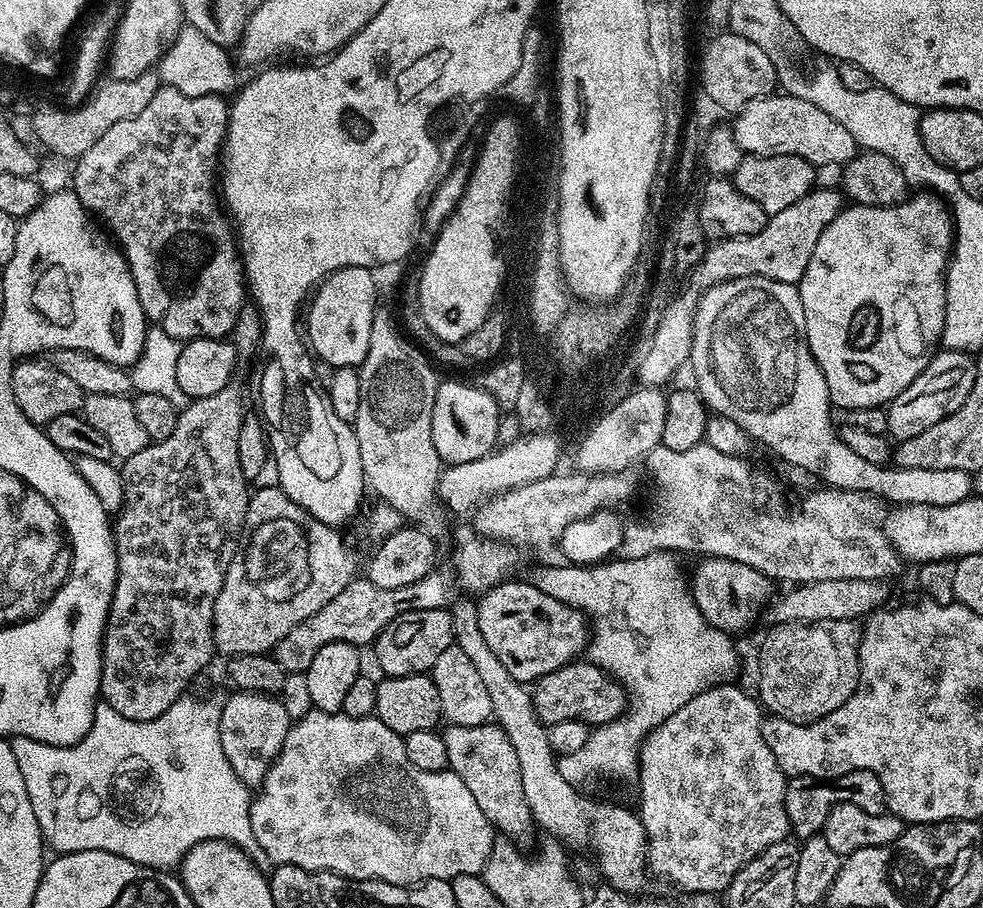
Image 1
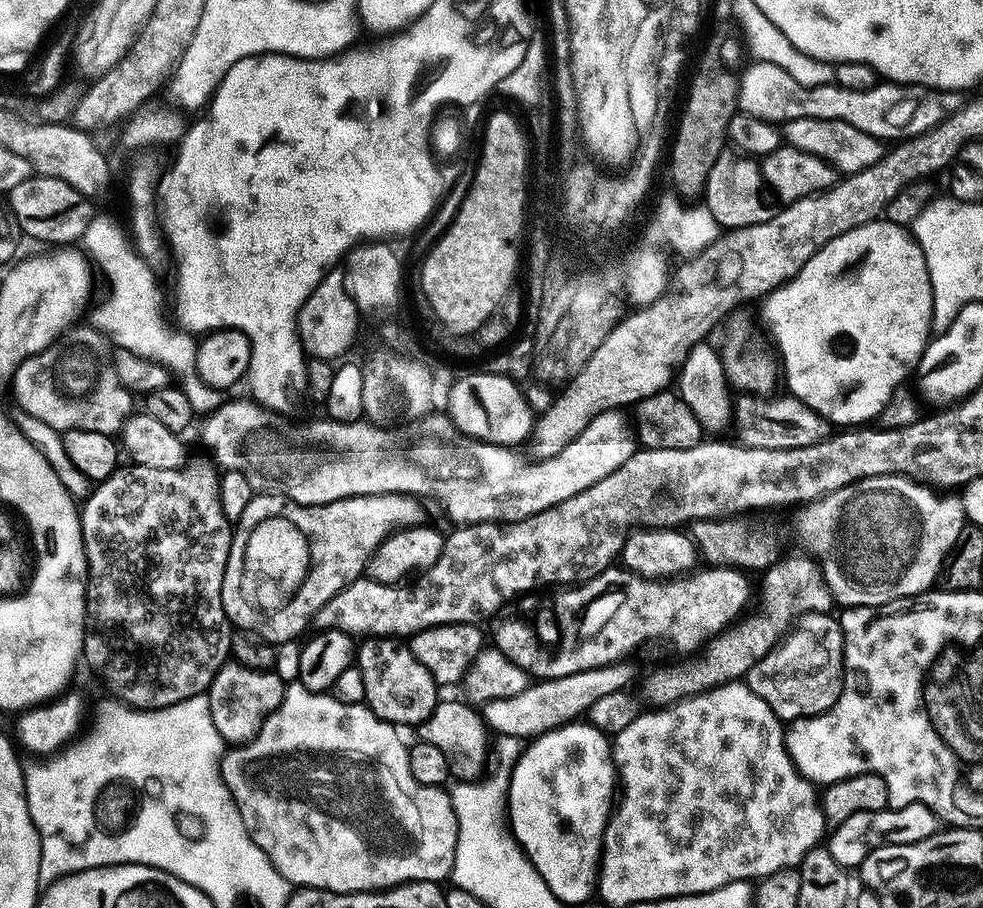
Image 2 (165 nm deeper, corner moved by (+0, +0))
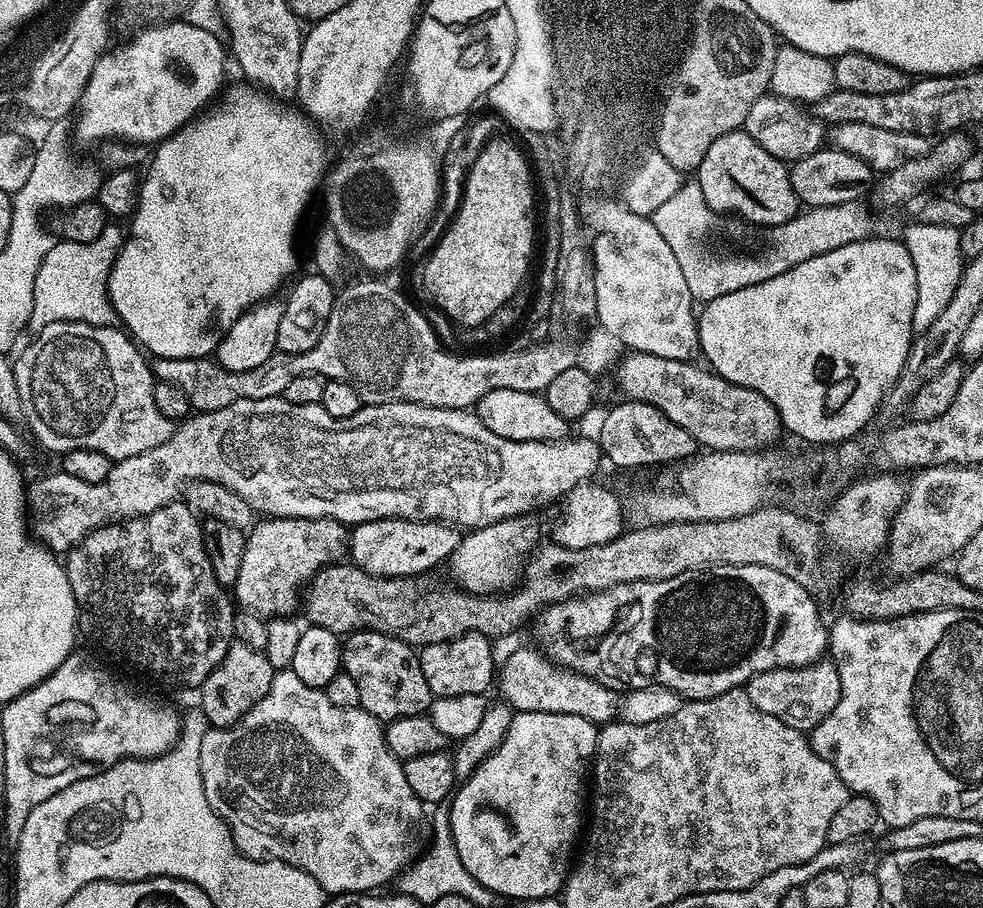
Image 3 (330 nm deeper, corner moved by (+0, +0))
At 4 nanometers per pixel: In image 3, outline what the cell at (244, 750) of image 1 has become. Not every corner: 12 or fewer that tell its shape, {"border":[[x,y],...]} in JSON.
{"border":[[239,642],[198,689],[214,728],[229,728],[270,688],[263,652]]}

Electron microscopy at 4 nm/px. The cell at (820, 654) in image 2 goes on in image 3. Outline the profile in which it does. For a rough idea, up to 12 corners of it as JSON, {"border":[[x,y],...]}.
{"border":[[831,659],[748,681],[762,714],[808,734],[838,706]]}

